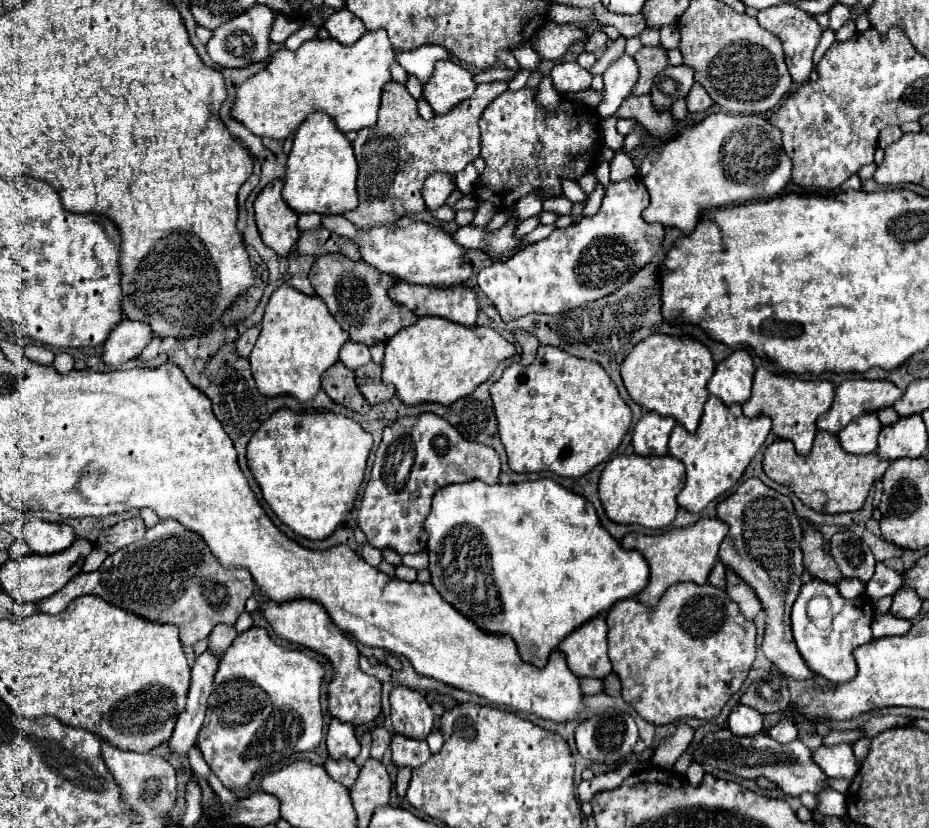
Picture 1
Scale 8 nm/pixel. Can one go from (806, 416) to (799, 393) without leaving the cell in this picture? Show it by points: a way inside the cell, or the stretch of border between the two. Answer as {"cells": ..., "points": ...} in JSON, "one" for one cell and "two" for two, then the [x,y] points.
{"cells":"one","points":[[808,403]]}

